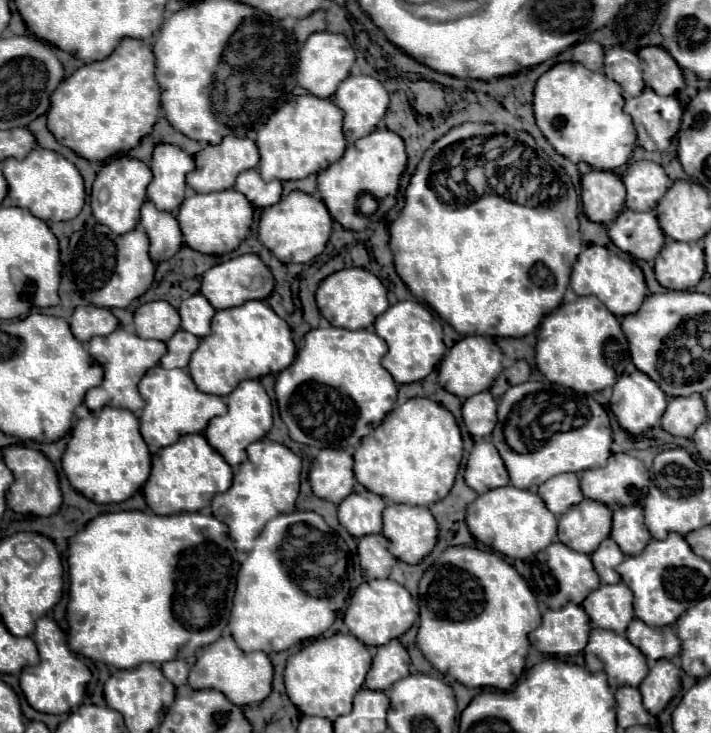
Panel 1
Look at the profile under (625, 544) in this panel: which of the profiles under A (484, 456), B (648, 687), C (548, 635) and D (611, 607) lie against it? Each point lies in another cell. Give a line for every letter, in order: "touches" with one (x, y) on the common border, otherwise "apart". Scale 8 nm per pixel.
A: apart
B: apart
C: apart
D: apart

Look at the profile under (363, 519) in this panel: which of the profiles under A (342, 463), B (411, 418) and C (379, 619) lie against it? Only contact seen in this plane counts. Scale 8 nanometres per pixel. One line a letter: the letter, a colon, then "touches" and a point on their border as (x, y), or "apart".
A: touches (348, 494)
B: touches (371, 491)
C: apart

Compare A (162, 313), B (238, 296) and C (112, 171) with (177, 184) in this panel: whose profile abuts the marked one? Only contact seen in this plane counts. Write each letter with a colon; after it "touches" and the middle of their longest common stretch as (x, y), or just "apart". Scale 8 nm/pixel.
A: apart
B: apart
C: touches (151, 180)

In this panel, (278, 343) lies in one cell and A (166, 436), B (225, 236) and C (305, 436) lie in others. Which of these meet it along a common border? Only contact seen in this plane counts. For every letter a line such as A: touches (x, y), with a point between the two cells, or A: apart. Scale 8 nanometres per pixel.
A: touches (202, 390)
B: apart
C: touches (291, 363)

